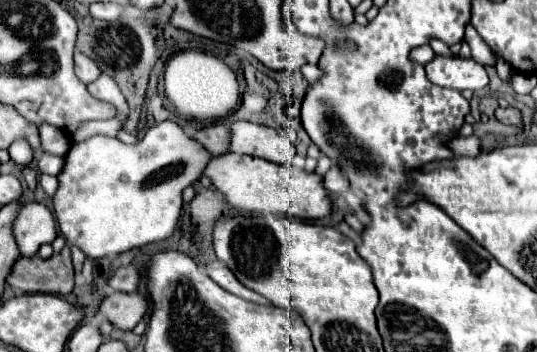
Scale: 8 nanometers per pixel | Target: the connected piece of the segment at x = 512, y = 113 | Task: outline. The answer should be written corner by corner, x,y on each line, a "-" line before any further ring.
497,108
495,110
495,118
503,124
509,124
509,126
515,126
521,122
521,116
515,108

